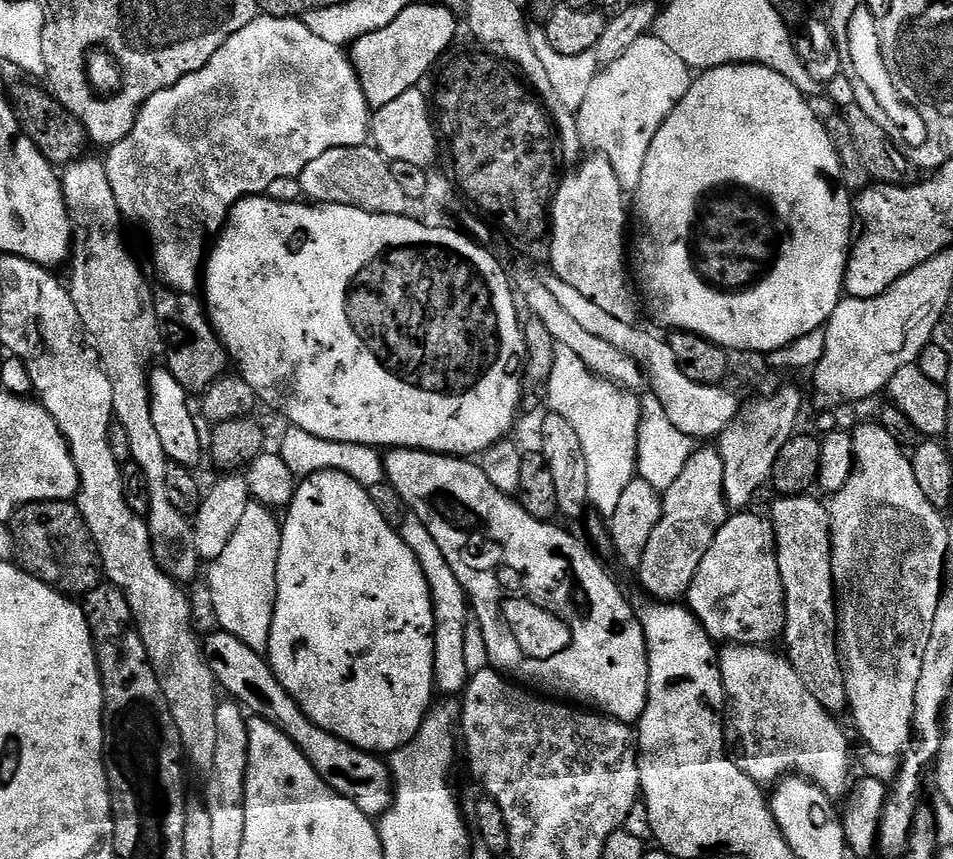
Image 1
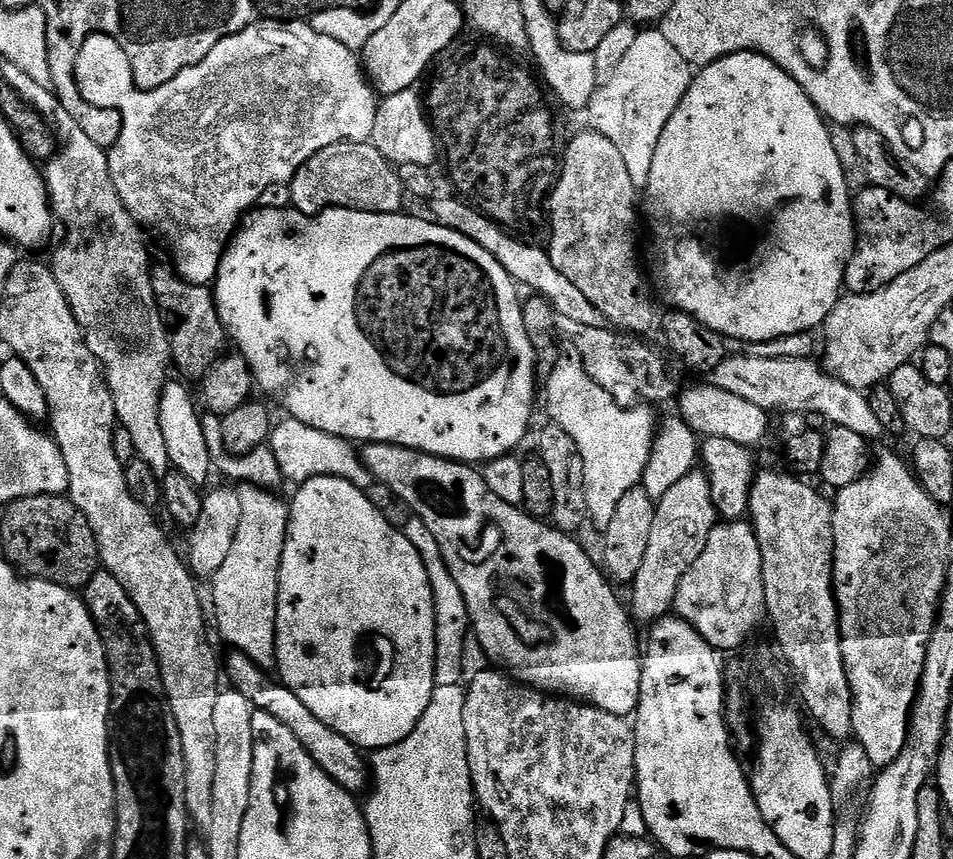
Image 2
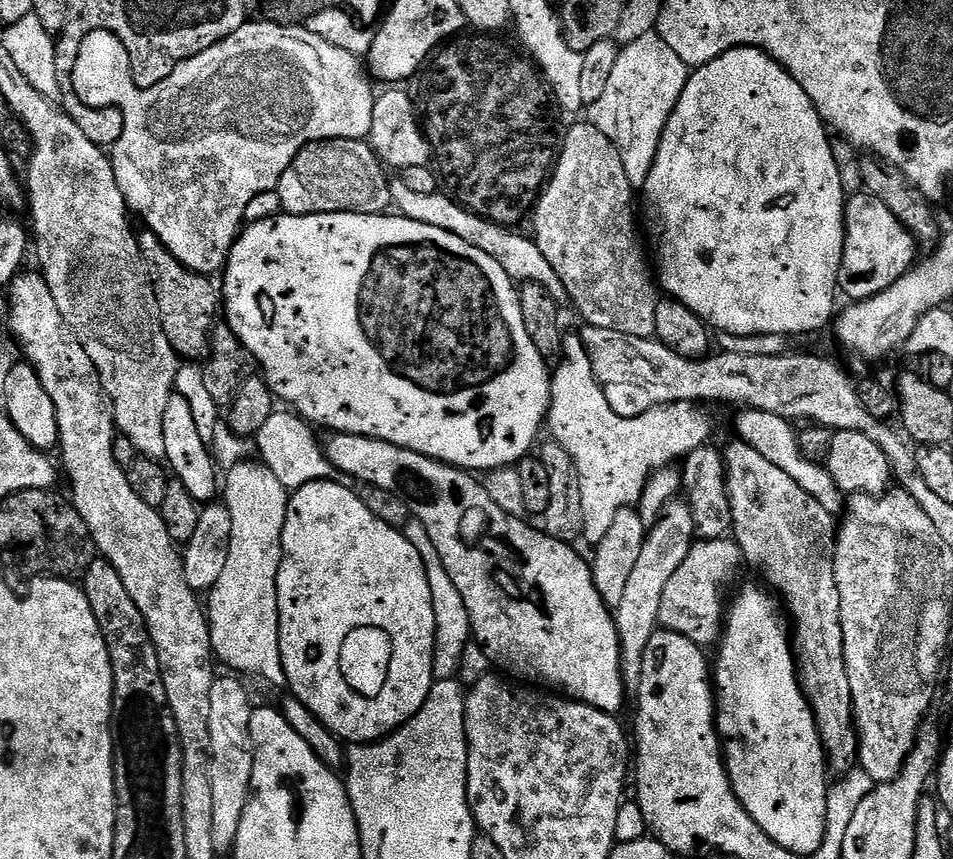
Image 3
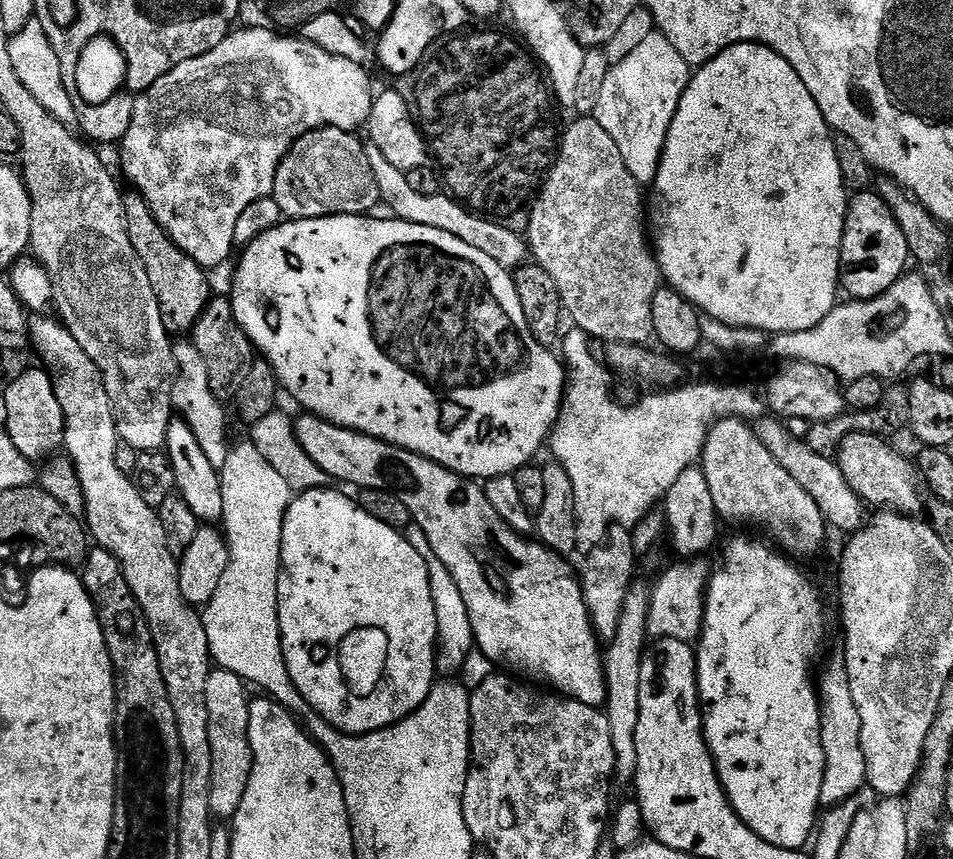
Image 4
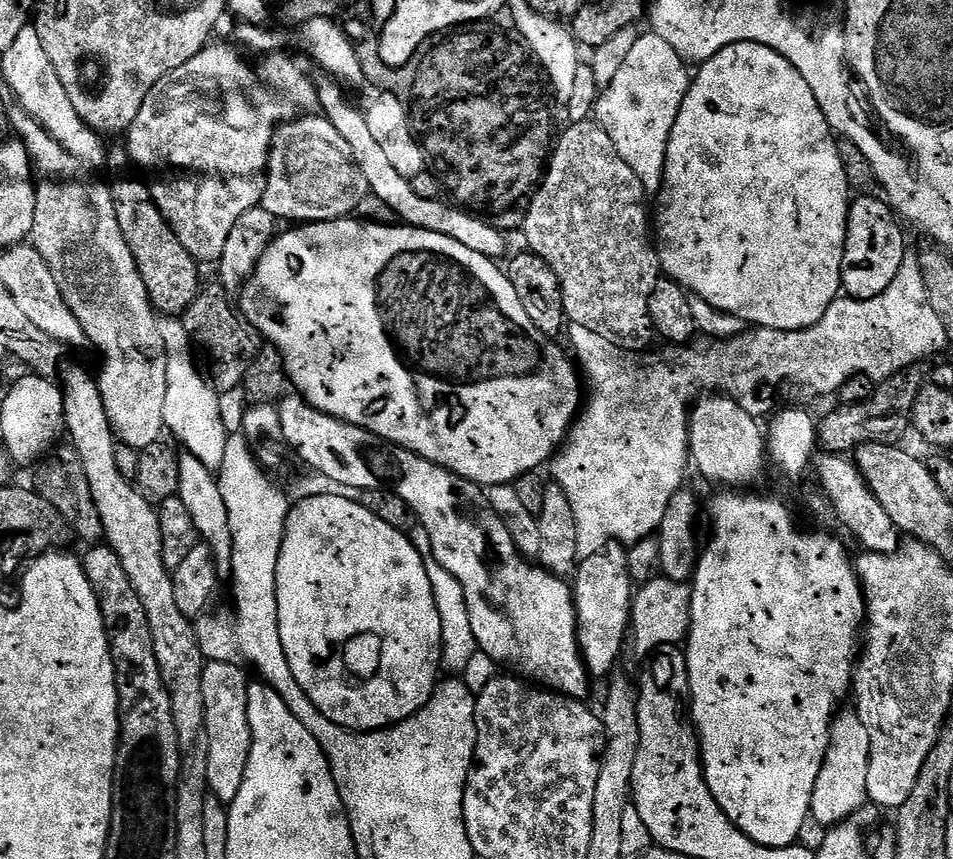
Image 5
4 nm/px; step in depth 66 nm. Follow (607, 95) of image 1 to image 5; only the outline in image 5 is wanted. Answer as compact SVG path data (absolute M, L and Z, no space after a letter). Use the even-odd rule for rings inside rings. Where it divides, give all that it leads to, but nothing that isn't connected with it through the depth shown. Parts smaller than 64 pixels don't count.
M641 34L626 57L626 63L619 68L614 82L603 88L597 99L594 109L596 123L606 130L606 134L610 134L614 150L618 150L630 170L638 174L638 182L642 182L645 193L659 193L660 184L664 181L670 130L674 130L689 83L689 65L674 50L674 46L661 36Z

